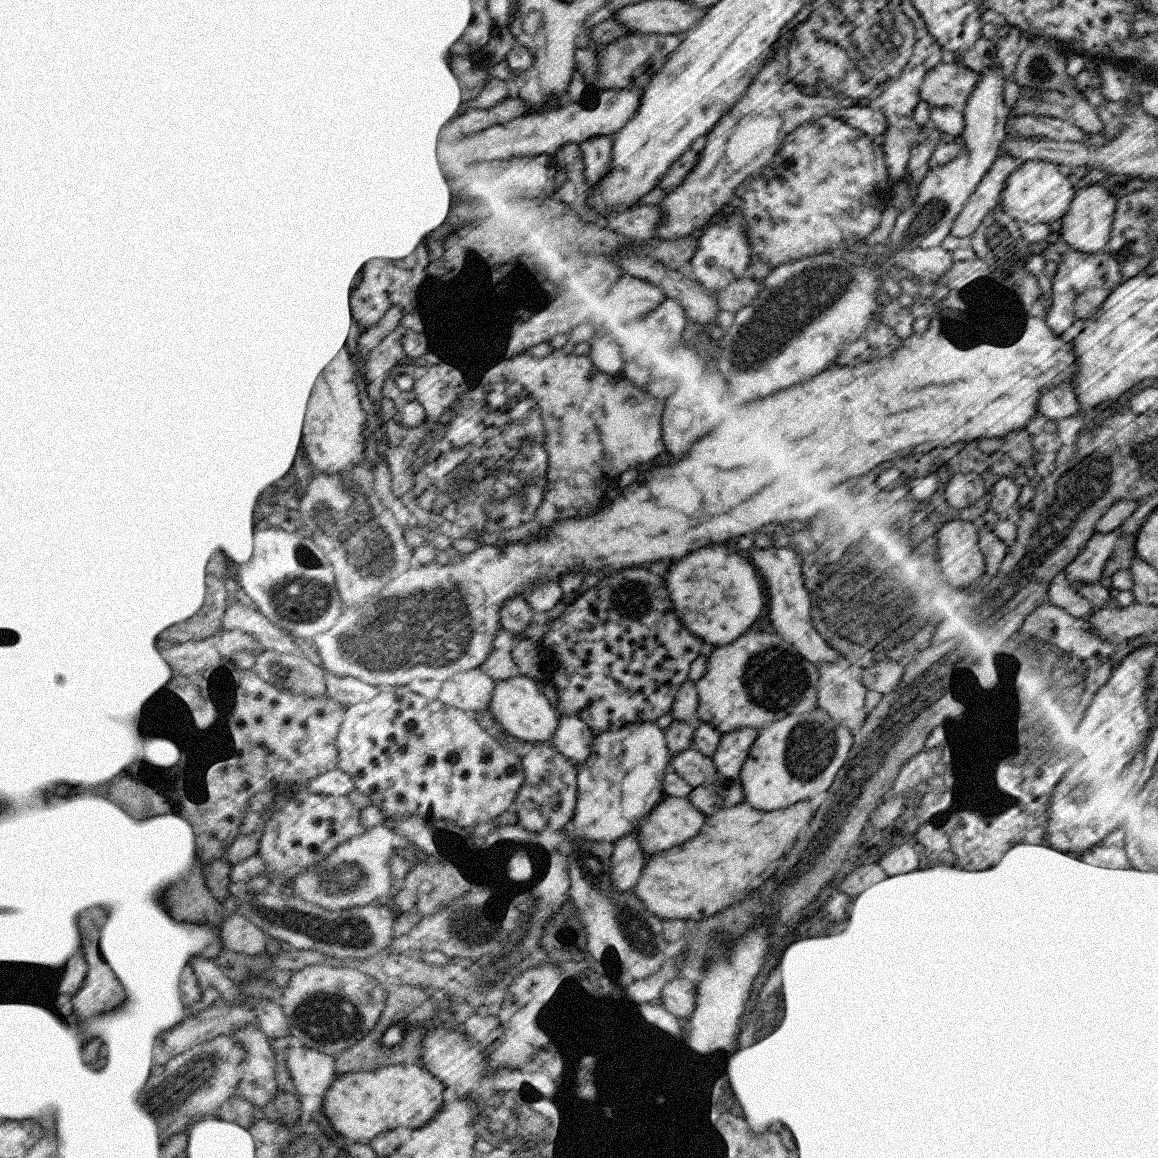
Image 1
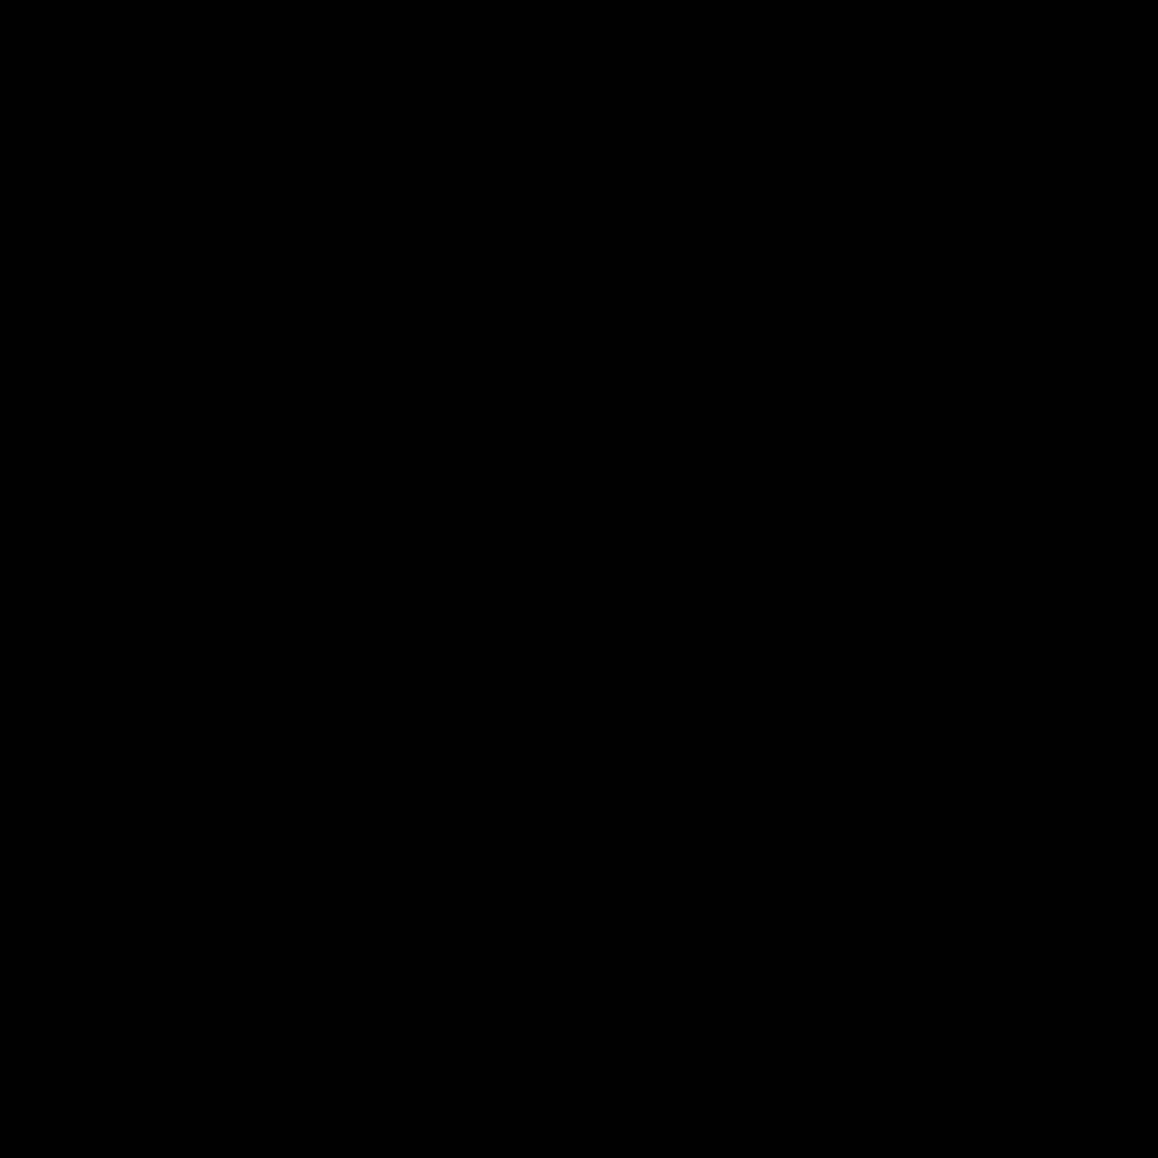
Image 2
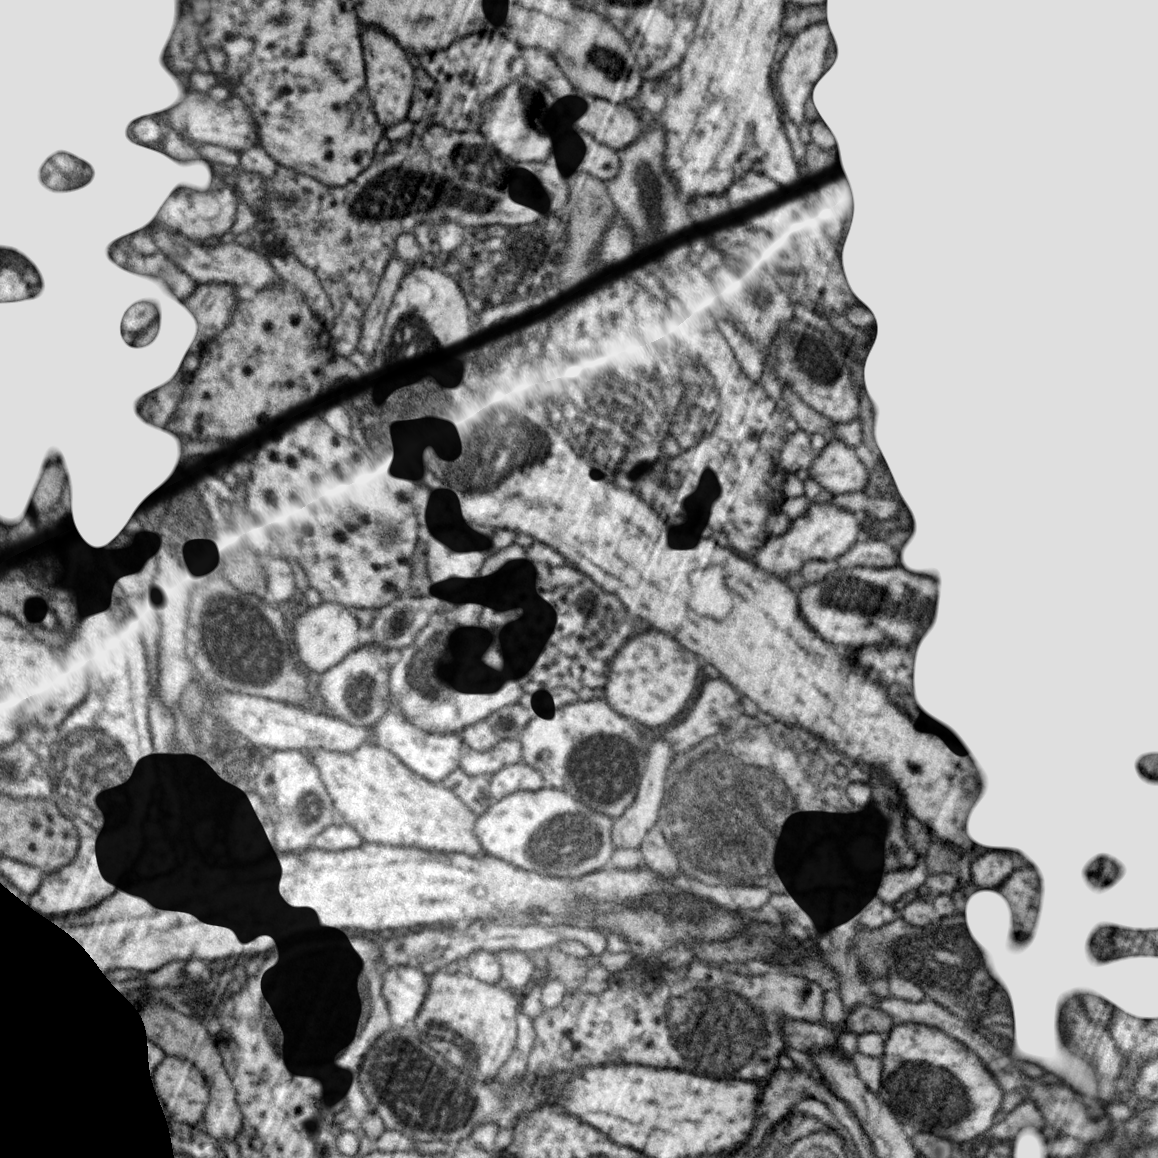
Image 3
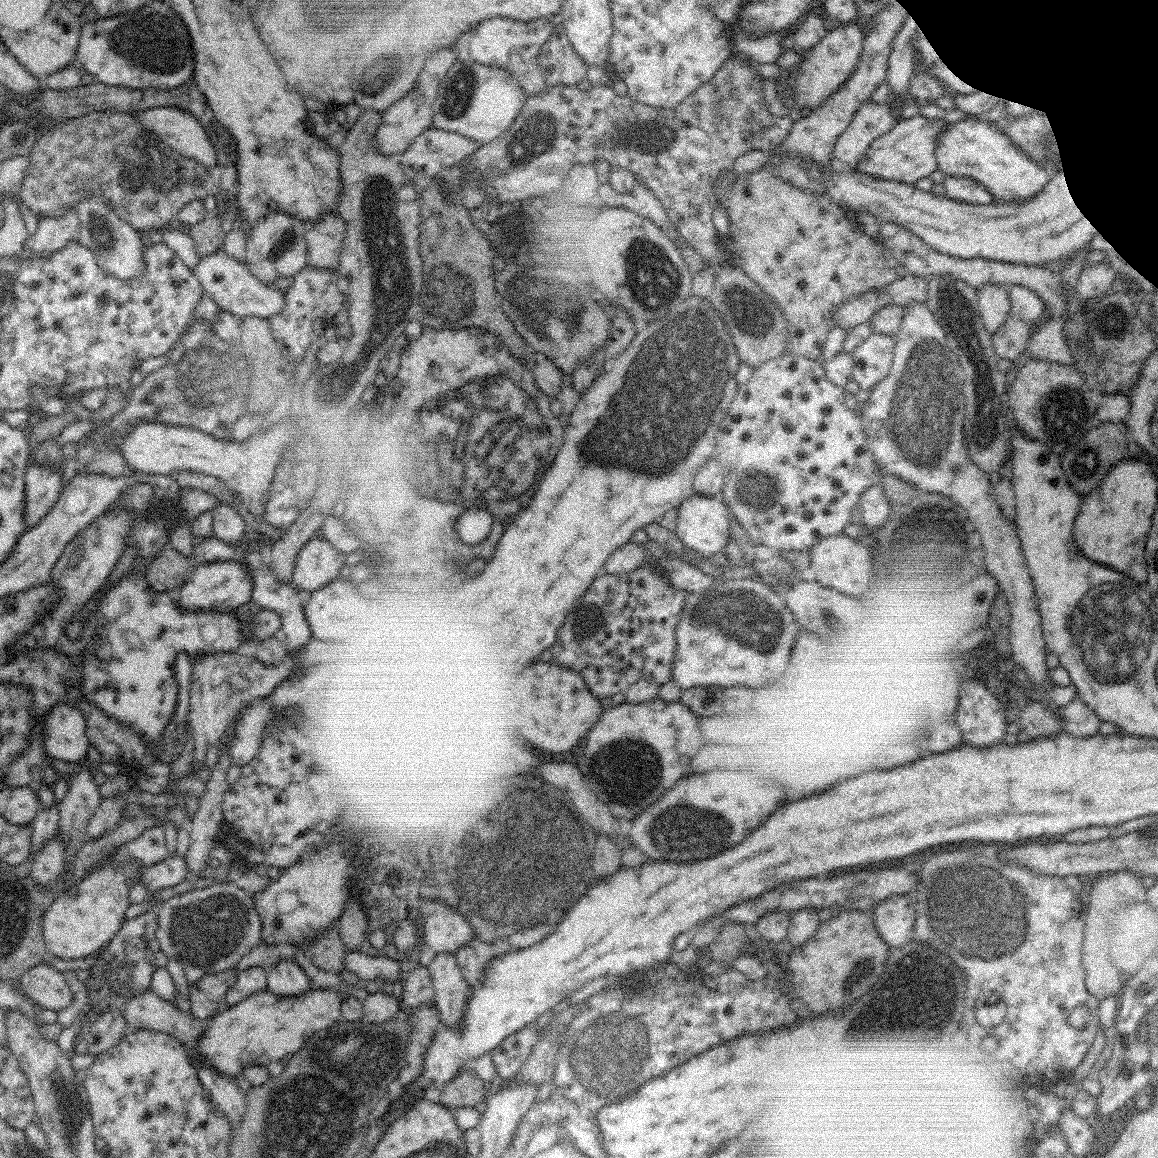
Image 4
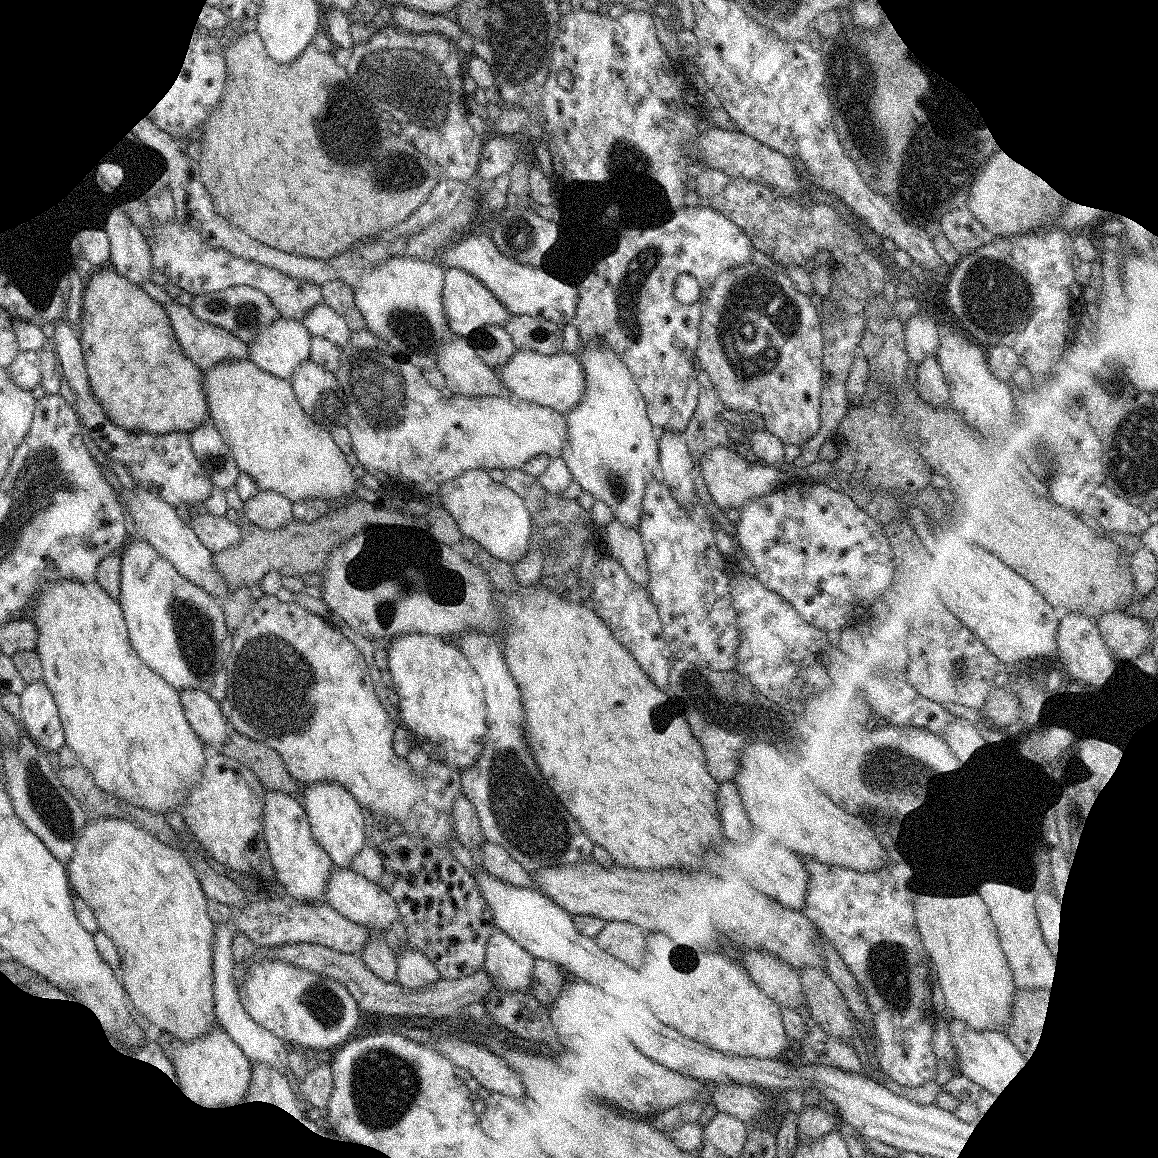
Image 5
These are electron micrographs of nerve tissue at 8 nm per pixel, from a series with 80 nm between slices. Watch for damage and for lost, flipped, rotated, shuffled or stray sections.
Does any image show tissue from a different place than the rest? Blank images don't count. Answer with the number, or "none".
5

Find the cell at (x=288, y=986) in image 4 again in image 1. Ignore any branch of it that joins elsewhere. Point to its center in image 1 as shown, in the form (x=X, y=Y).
(x=1060, y=401)

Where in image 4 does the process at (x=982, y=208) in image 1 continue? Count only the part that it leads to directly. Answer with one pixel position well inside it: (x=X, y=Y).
(x=171, y=871)

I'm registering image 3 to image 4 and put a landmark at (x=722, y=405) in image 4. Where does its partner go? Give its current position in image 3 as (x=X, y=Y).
(x=369, y=452)

